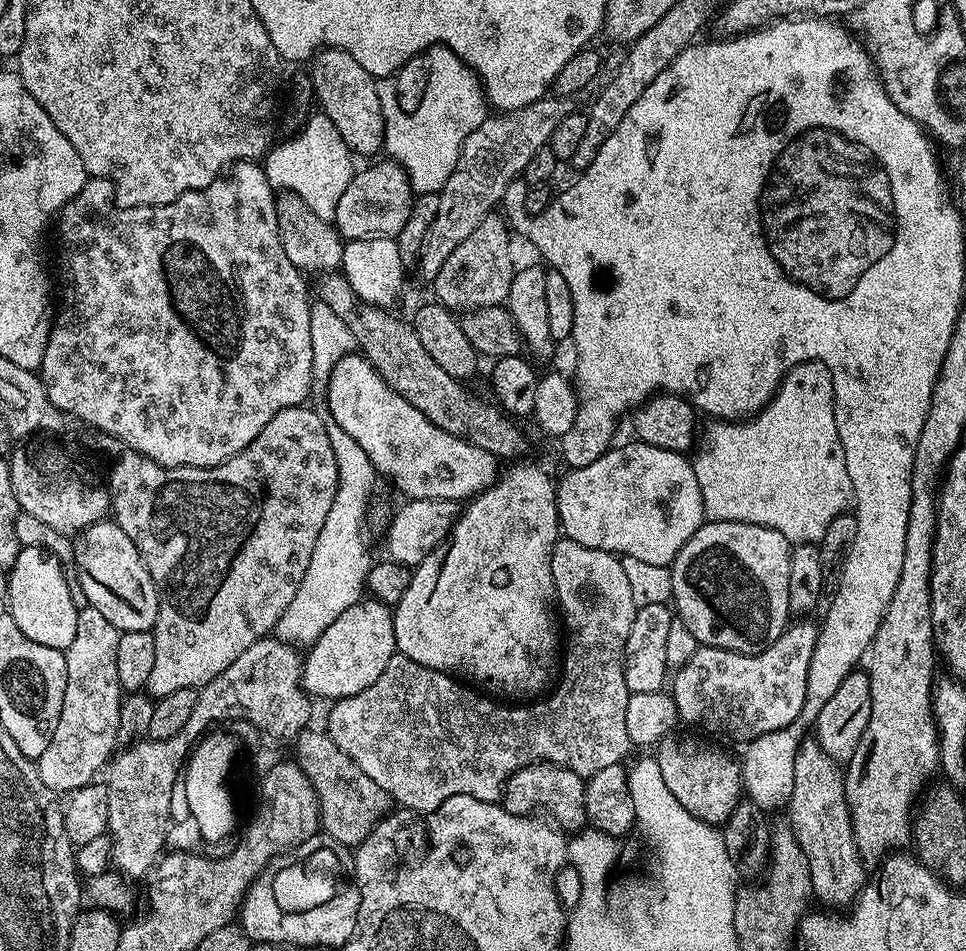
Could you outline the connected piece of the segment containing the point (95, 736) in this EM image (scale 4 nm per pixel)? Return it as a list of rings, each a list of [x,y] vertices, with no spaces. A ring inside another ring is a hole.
[[[81,608],[78,611],[78,630],[74,634],[74,642],[64,652],[66,658],[66,694],[62,698],[62,714],[58,718],[58,726],[54,726],[54,738],[50,738],[50,746],[36,761],[42,782],[50,786],[58,794],[71,794],[82,786],[93,783],[96,776],[112,759],[118,748],[116,735],[120,721],[120,701],[122,689],[118,682],[118,666],[114,657],[118,654],[118,638],[121,632],[110,622],[106,622],[103,614],[93,608]]]

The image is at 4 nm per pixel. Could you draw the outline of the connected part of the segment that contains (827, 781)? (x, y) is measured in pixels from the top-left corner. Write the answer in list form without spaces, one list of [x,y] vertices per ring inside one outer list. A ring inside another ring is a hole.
[[[805,738],[801,744],[800,748],[797,750],[797,756],[794,758],[794,788],[793,794],[788,800],[786,805],[786,813],[788,812],[788,817],[786,817],[787,823],[791,825],[793,831],[796,832],[796,838],[798,845],[802,848],[804,854],[806,854],[806,859],[809,863],[810,868],[810,882],[812,883],[812,895],[818,901],[821,900],[821,905],[827,906],[832,910],[844,910],[849,907],[859,897],[860,889],[864,887],[866,883],[866,875],[864,876],[864,871],[866,871],[866,865],[863,860],[861,860],[858,850],[856,849],[856,843],[854,842],[854,830],[852,829],[852,819],[850,818],[850,810],[848,809],[848,803],[846,802],[846,790],[844,789],[844,772],[842,771],[841,765],[837,761],[830,758],[830,754],[826,754],[826,750],[822,750],[822,746],[815,740],[815,738]]]

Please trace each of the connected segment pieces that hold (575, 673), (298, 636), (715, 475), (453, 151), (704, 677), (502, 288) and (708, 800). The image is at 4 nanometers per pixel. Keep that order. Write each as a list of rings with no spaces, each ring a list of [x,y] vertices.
[[[560,538],[552,546],[552,577],[554,578],[554,586],[558,597],[558,608],[562,613],[562,624],[563,627],[564,624],[568,627],[568,636],[566,632],[560,675],[555,685],[555,688],[557,688],[556,690],[553,689],[553,692],[546,698],[549,698],[546,702],[538,700],[533,704],[509,704],[510,706],[504,706],[502,704],[505,703],[497,702],[495,699],[465,686],[457,677],[449,673],[427,668],[410,658],[397,654],[390,658],[390,662],[386,662],[386,670],[382,670],[382,675],[378,677],[378,682],[374,682],[374,686],[366,686],[366,690],[362,690],[350,698],[337,700],[329,707],[332,709],[328,712],[328,725],[326,725],[328,737],[338,746],[338,750],[346,750],[346,754],[350,754],[350,758],[354,762],[358,762],[358,766],[362,766],[362,771],[370,774],[370,778],[374,778],[374,782],[378,782],[378,786],[382,786],[382,790],[386,790],[401,809],[421,814],[433,812],[438,806],[442,806],[442,802],[446,802],[446,798],[458,794],[466,794],[489,802],[499,801],[508,779],[519,768],[534,763],[566,766],[567,769],[574,770],[576,774],[587,780],[599,770],[621,763],[627,752],[631,751],[632,745],[629,742],[629,734],[626,733],[625,722],[626,703],[629,702],[631,692],[625,682],[624,644],[628,640],[628,631],[632,625],[634,612],[630,607],[629,600],[631,594],[630,583],[623,570],[621,557],[611,552],[604,552],[602,549],[587,548],[567,538]]]
[[[328,424],[330,446],[334,446],[334,460],[338,462],[338,490],[334,494],[334,503],[326,514],[326,523],[318,533],[318,542],[314,542],[314,554],[310,554],[310,566],[306,566],[306,574],[302,578],[302,586],[298,586],[298,594],[290,601],[290,606],[278,618],[275,639],[293,646],[310,646],[331,626],[345,610],[350,610],[365,595],[368,583],[368,571],[372,568],[374,557],[368,553],[368,544],[364,541],[364,519],[368,516],[368,498],[372,494],[372,487],[378,481],[376,467],[370,462],[366,450],[350,438],[337,424]]]
[[[806,360],[803,364],[795,364],[784,374],[776,393],[772,395],[772,401],[755,416],[750,416],[735,422],[712,422],[708,428],[708,441],[700,453],[695,453],[691,461],[694,474],[698,478],[698,487],[701,491],[704,503],[704,514],[708,520],[729,520],[730,522],[742,522],[743,524],[757,524],[766,526],[770,530],[778,530],[787,538],[788,543],[816,544],[826,534],[826,526],[834,522],[834,518],[845,515],[853,507],[852,483],[850,474],[846,470],[846,454],[842,450],[842,438],[838,438],[838,426],[836,425],[836,392],[832,389],[832,375],[830,370],[821,360]]]
[[[437,46],[429,48],[426,55],[430,66],[426,98],[422,98],[418,110],[396,114],[393,120],[391,117],[387,121],[383,151],[404,168],[412,189],[422,186],[425,192],[436,192],[438,184],[432,179],[443,182],[454,174],[454,166],[458,166],[466,138],[470,138],[470,134],[474,134],[474,130],[478,130],[478,126],[488,119],[490,105],[476,73],[458,58],[458,54]]]
[[[808,622],[789,623],[788,627],[785,628],[784,633],[782,633],[782,635],[779,636],[779,638],[777,638],[777,640],[774,641],[774,643],[770,647],[768,647],[766,650],[762,650],[758,654],[754,654],[753,656],[743,656],[742,654],[738,654],[737,652],[731,652],[730,650],[722,650],[721,648],[706,648],[703,646],[697,647],[695,654],[693,654],[693,656],[691,656],[690,659],[683,661],[683,663],[681,663],[679,667],[677,667],[680,669],[678,669],[677,672],[675,669],[674,675],[671,677],[670,688],[672,684],[672,704],[673,704],[673,705],[671,704],[671,707],[674,709],[674,712],[675,712],[674,707],[676,707],[677,714],[680,715],[681,718],[684,719],[686,723],[697,724],[698,727],[705,728],[705,730],[708,732],[724,731],[726,735],[733,736],[734,739],[742,740],[742,742],[749,742],[751,740],[758,738],[762,734],[768,734],[770,731],[781,730],[781,728],[786,727],[788,726],[788,724],[794,722],[796,717],[798,717],[799,710],[802,709],[806,705],[806,701],[808,700],[808,691],[806,690],[806,670],[811,669],[810,668],[810,654],[814,654],[814,646],[816,645],[816,634],[818,631],[817,625],[815,623],[813,624],[804,624],[804,623],[808,623]]]
[[[503,215],[486,217],[482,226],[446,258],[442,270],[438,270],[434,281],[435,299],[445,308],[457,314],[473,312],[475,308],[489,308],[495,304],[503,305],[510,294],[510,282],[514,271],[512,264],[512,240],[508,224]]]
[[[672,735],[662,736],[654,752],[663,782],[690,814],[707,824],[722,826],[742,798],[741,763],[714,744],[703,744],[692,736]]]

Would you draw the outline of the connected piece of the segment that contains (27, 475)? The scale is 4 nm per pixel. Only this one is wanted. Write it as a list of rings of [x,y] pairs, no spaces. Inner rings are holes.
[[[13,451],[8,460],[10,466],[10,482],[14,486],[14,498],[21,512],[34,514],[45,526],[51,526],[62,534],[75,537],[92,524],[105,519],[109,515],[112,498],[109,493],[92,492],[87,488],[60,488],[60,492],[52,492],[52,488],[44,488],[40,480],[36,480],[36,472],[24,464],[24,456]]]

